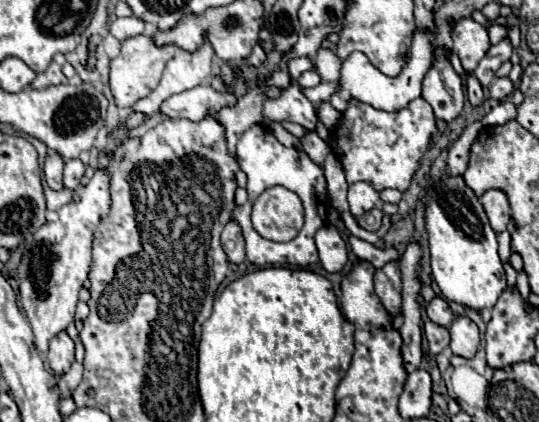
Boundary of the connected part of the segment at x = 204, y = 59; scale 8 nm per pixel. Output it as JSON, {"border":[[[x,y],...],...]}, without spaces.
{"border":[[[202,42],[196,52],[176,48],[174,58],[170,58],[164,68],[158,88],[144,100],[138,100],[132,110],[140,110],[146,116],[156,114],[156,108],[160,108],[160,104],[172,94],[180,94],[184,90],[204,84],[212,72],[212,62],[214,50],[208,42]]]}

